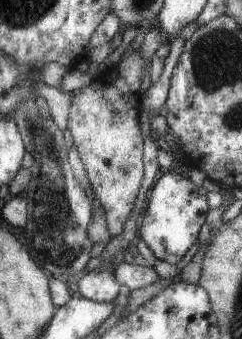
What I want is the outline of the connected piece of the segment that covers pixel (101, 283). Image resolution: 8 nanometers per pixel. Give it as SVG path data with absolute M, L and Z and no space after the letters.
M102 270L88 271L76 282L76 295L96 302L108 302L114 300L118 294L119 284L114 278L113 272Z

